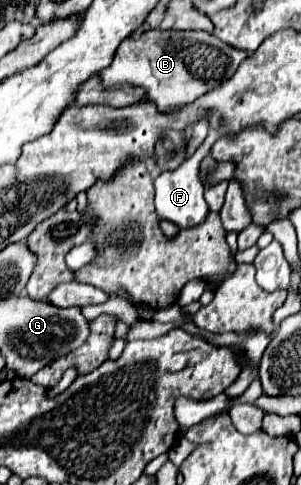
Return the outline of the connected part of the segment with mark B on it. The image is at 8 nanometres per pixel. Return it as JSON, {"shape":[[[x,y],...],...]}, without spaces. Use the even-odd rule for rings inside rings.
{"shape":[[[152,29],[142,33],[138,39],[128,37],[116,49],[112,65],[100,73],[102,83],[106,87],[130,83],[146,89],[146,97],[150,103],[158,107],[162,113],[170,113],[178,107],[194,103],[206,91],[218,87],[218,73],[224,73],[224,79],[232,77],[240,65],[248,57],[246,51],[238,51],[220,43],[210,33],[204,31],[160,31]]]}

